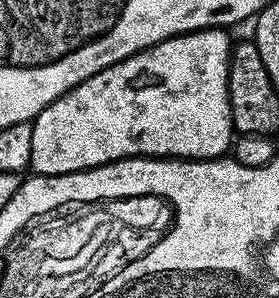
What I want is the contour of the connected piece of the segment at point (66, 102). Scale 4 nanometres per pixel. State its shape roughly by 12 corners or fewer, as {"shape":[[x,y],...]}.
{"shape":[[228,30],[136,51],[32,120],[33,175],[220,159]]}

